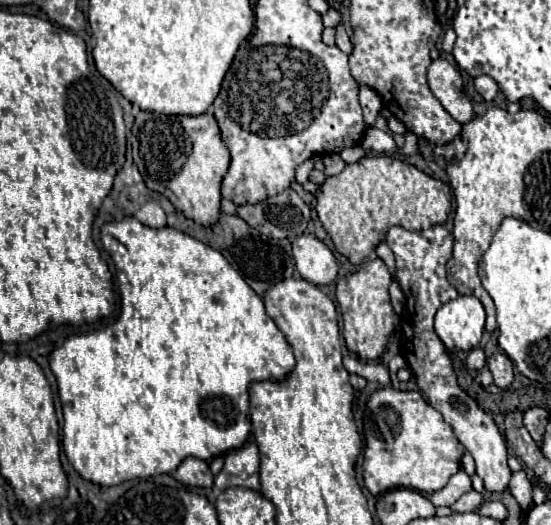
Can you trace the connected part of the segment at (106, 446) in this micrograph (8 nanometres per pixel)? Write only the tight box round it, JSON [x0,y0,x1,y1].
[50,218,296,486]

